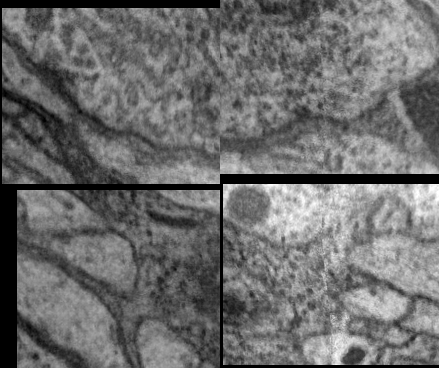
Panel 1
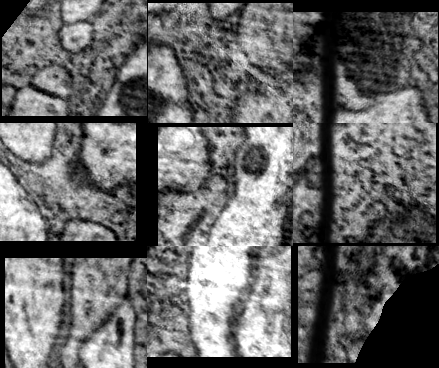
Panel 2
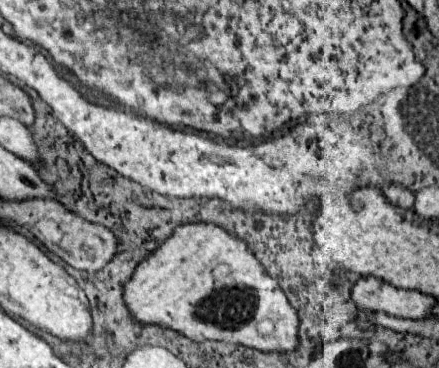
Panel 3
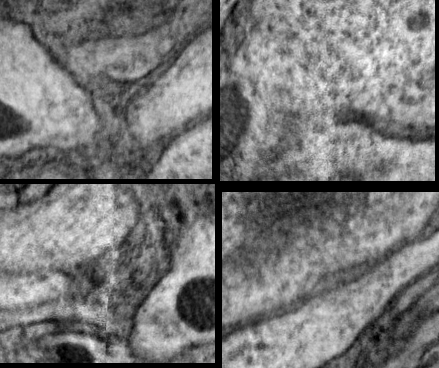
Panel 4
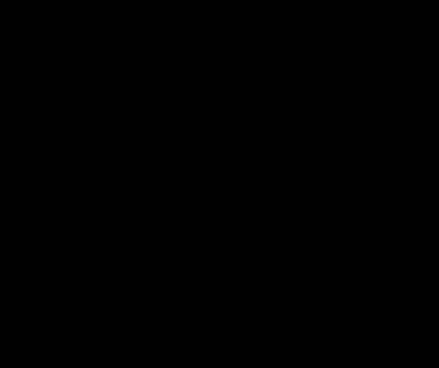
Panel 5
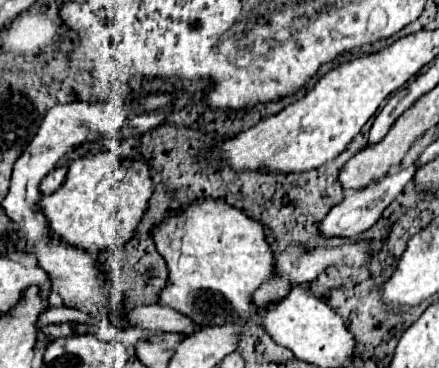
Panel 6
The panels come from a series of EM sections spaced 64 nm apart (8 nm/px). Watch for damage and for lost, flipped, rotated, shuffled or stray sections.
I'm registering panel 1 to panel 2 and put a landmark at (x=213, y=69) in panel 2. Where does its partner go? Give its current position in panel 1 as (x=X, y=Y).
(x=303, y=271)

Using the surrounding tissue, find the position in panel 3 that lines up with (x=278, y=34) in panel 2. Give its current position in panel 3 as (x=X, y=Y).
(x=373, y=238)

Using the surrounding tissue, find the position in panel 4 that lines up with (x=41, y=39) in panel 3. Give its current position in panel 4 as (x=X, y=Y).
(x=397, y=240)

